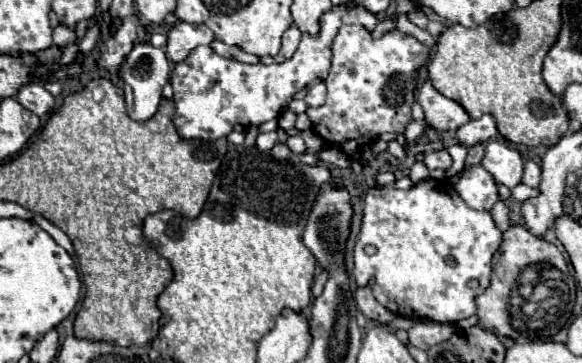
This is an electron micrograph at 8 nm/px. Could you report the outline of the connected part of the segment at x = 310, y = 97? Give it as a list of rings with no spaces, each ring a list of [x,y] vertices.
[[[320,81],[316,85],[312,85],[308,89],[308,95],[304,99],[308,103],[308,107],[320,107],[324,101],[326,101],[326,85]]]

